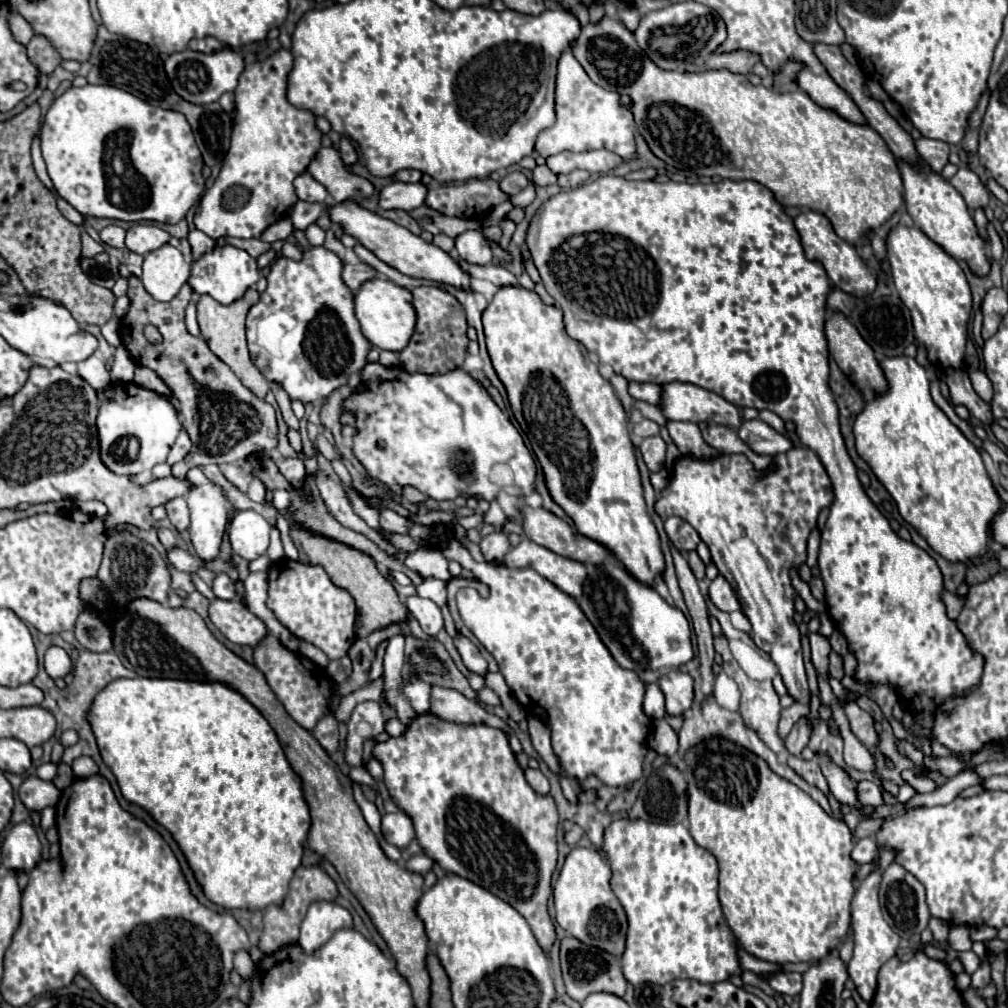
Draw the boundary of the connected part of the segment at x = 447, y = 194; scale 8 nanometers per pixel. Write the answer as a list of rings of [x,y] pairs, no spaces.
[[[471,179],[461,185],[439,185],[431,187],[425,205],[459,219],[481,219],[501,201],[509,197],[499,189],[493,179]]]

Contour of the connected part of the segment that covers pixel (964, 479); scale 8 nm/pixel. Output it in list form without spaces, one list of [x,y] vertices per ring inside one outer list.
[[[887,357],[879,361],[879,365],[889,387],[883,393],[875,393],[855,419],[853,435],[859,457],[873,469],[875,477],[889,491],[897,503],[899,515],[913,525],[939,555],[949,561],[967,561],[975,555],[983,555],[991,539],[989,523],[1001,509],[1001,503],[977,447],[935,405],[929,393],[927,371],[913,357]]]

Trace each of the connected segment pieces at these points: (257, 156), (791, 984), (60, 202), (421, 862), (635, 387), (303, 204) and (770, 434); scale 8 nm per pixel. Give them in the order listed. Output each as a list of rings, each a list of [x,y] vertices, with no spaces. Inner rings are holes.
[[[279,49],[263,61],[255,61],[245,67],[235,89],[235,117],[231,131],[231,147],[223,159],[223,167],[213,187],[203,195],[197,213],[195,227],[213,239],[219,237],[259,237],[269,225],[285,219],[289,209],[299,201],[295,195],[295,177],[307,171],[311,155],[321,147],[321,133],[315,127],[315,117],[309,111],[293,107],[287,97],[287,73],[293,67],[293,55],[287,49]]]
[[[779,973],[769,979],[769,985],[781,995],[797,997],[803,989],[803,975],[801,973]]]
[[[57,199],[57,207],[59,207],[59,211],[61,211],[71,223],[75,223],[75,225],[83,225],[83,215],[81,215],[79,211],[75,211],[65,199]]]
[[[413,855],[413,857],[405,863],[405,867],[407,867],[409,871],[419,873],[419,875],[425,875],[425,873],[431,869],[431,865],[433,865],[433,861],[431,861],[427,855]]]
[[[629,383],[629,395],[639,401],[647,401],[655,407],[659,407],[659,395],[663,395],[661,385],[655,383]]]
[[[299,201],[293,209],[291,221],[295,229],[307,229],[311,223],[315,223],[321,215],[327,213],[327,203],[307,203],[307,201]]]
[[[759,419],[743,421],[737,435],[759,455],[777,455],[793,447],[793,441],[789,437],[777,433],[771,425]]]

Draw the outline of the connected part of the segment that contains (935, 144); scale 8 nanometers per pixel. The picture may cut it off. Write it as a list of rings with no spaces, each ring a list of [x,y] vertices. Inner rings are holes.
[[[921,137],[919,141],[915,141],[915,145],[917,145],[917,153],[921,155],[921,159],[923,159],[935,173],[941,173],[943,167],[949,163],[949,145],[947,145],[947,143]]]

